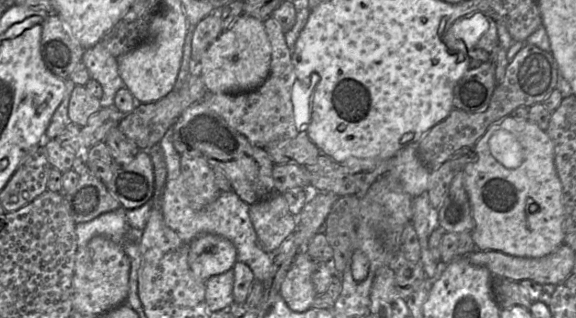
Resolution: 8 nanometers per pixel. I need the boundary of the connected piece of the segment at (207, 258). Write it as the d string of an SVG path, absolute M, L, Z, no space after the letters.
M204 233L189 243L188 264L203 281L230 270L236 261L235 246L222 236Z

